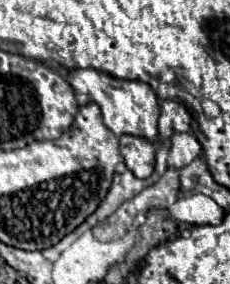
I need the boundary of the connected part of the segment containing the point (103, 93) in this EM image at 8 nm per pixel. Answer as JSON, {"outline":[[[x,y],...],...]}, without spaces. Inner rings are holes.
{"outline":[[[93,68],[71,70],[69,84],[73,86],[75,92],[87,94],[95,104],[99,104],[103,112],[103,122],[115,136],[129,134],[129,136],[139,136],[151,142],[159,142],[159,132],[157,132],[159,100],[157,100],[157,94],[147,84],[131,82],[131,80],[117,80]]]}

